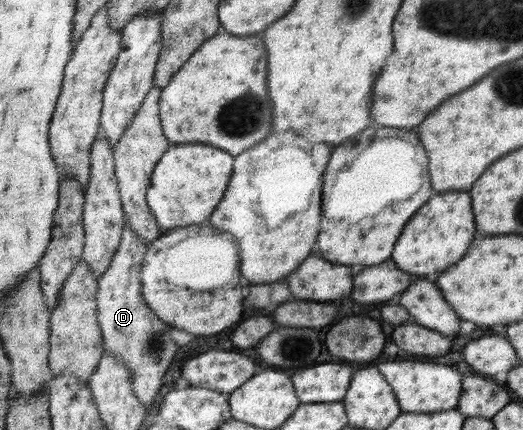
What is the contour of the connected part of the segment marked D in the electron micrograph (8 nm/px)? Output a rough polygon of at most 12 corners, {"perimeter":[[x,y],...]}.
{"perimeter":[[125,220],[97,317],[134,392],[156,401],[178,353],[140,275],[149,246]]}

